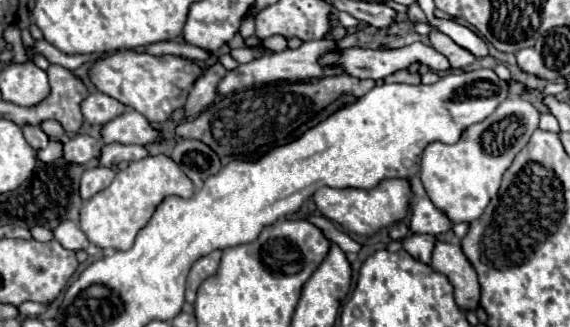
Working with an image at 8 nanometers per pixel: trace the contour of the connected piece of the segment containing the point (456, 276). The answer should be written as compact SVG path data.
M437 242L433 250L431 268L443 276L453 286L455 302L463 310L475 310L481 298L481 286L477 282L477 274L469 260L465 258L459 244L451 242Z

